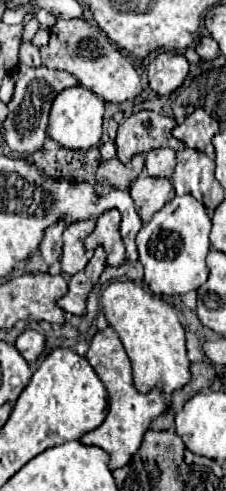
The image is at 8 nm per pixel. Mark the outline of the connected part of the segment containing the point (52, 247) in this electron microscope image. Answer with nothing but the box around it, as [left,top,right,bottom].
[40,220,66,264]

